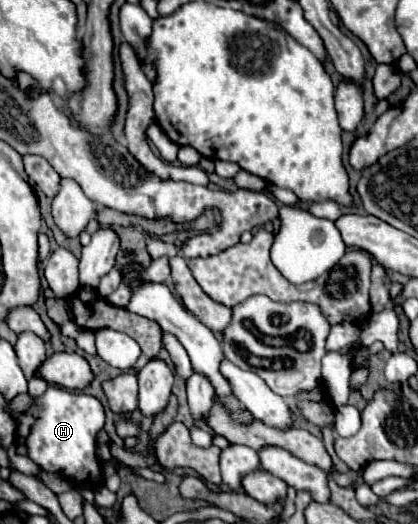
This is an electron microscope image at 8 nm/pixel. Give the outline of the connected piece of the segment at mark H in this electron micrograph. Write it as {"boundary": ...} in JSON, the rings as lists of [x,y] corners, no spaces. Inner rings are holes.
{"boundary":[[[49,385],[40,398],[32,398],[32,404],[24,414],[34,418],[30,434],[26,436],[28,458],[42,470],[62,474],[76,488],[96,490],[102,486],[102,462],[96,454],[96,436],[104,426],[102,404],[84,392],[70,392],[60,386]]]}

